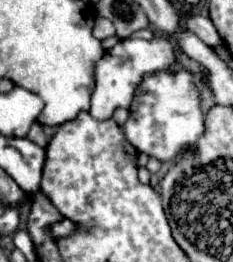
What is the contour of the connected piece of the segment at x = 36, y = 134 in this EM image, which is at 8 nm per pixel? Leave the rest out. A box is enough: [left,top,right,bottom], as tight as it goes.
[28,121,48,147]

